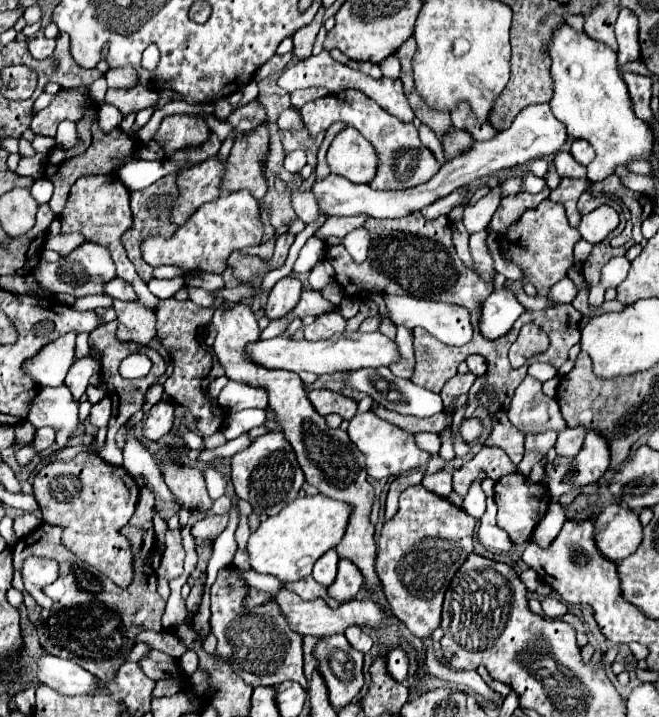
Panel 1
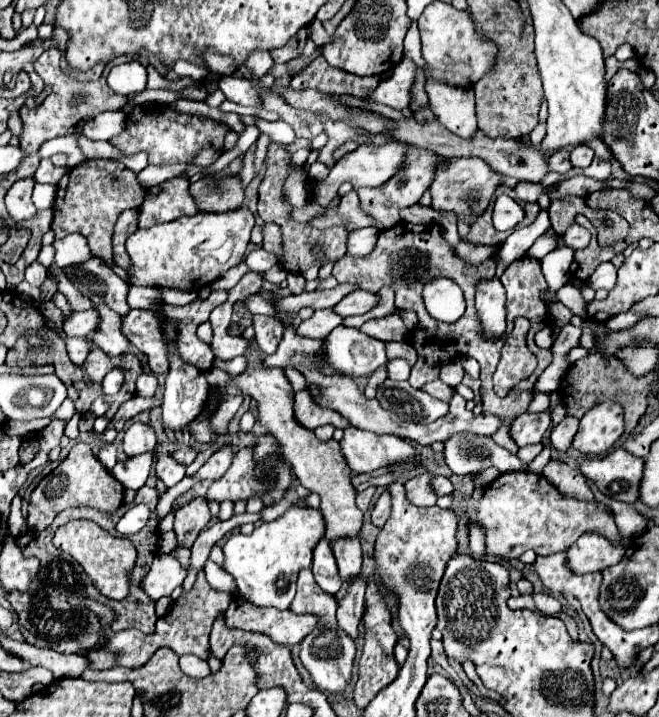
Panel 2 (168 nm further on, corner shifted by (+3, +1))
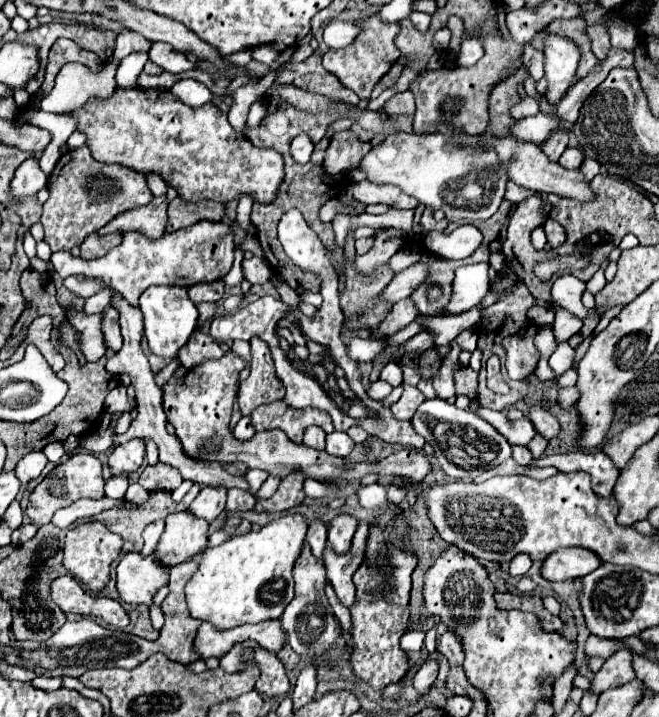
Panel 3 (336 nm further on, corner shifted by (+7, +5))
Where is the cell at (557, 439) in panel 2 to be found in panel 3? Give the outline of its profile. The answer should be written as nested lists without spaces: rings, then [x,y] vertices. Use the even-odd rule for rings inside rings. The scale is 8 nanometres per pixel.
[[[535,405],[535,407],[531,409],[531,413],[529,413],[529,419],[531,419],[531,423],[535,425],[537,433],[543,435],[545,439],[553,439],[553,437],[557,437],[559,431],[561,431],[559,421],[557,421],[545,407]]]

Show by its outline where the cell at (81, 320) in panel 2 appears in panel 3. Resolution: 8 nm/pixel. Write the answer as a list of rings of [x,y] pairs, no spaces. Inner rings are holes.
[[[101,291],[101,293],[97,293],[97,295],[93,295],[93,297],[89,297],[87,301],[85,301],[85,307],[83,307],[83,313],[85,315],[93,315],[93,313],[103,313],[107,307],[109,307],[109,293],[107,291]]]

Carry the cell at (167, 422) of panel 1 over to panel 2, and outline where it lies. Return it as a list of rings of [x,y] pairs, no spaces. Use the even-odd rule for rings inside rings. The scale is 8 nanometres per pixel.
[[[133,423],[123,435],[121,449],[125,451],[127,457],[135,457],[135,455],[153,451],[155,445],[157,445],[155,433],[147,423]]]

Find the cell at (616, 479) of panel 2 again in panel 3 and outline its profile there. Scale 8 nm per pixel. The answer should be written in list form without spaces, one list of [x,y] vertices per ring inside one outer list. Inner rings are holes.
[[[601,449],[597,451],[577,451],[577,453],[561,453],[561,455],[551,455],[551,457],[541,457],[533,459],[535,467],[547,467],[553,465],[561,473],[573,473],[573,471],[585,471],[591,475],[591,487],[597,495],[601,497],[611,497],[613,495],[613,485],[617,483],[619,469],[605,457]]]

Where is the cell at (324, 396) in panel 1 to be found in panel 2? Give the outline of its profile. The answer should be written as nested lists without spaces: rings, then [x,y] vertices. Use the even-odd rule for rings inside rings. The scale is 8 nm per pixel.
[[[297,391],[295,393],[295,403],[293,403],[293,417],[299,425],[305,429],[317,429],[321,425],[333,425],[337,429],[345,429],[349,423],[343,417],[337,417],[331,409],[317,409],[313,401],[309,401],[309,393]]]

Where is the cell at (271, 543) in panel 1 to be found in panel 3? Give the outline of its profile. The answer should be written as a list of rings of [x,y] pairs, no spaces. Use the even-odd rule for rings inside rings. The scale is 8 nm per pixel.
[[[291,513],[291,515],[283,515],[283,517],[263,525],[259,531],[251,529],[243,535],[229,537],[225,543],[221,543],[217,547],[207,547],[203,551],[203,561],[201,561],[197,573],[185,587],[191,615],[197,619],[203,619],[203,621],[211,621],[219,629],[229,629],[229,627],[243,625],[243,623],[261,623],[267,619],[281,617],[283,609],[293,599],[291,569],[293,569],[299,553],[303,551],[307,529],[309,529],[309,519],[301,513]]]

